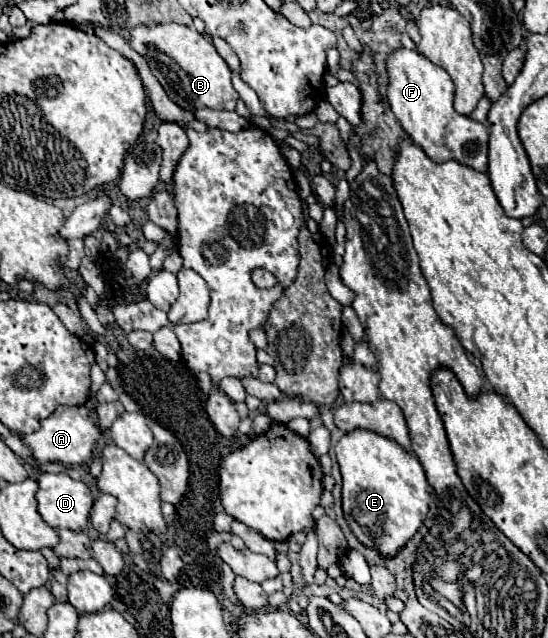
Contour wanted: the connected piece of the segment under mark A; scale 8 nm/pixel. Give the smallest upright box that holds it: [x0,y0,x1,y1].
[23,405,103,465]

